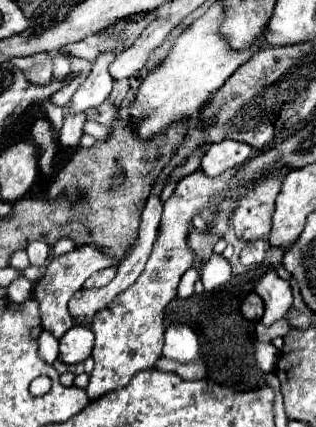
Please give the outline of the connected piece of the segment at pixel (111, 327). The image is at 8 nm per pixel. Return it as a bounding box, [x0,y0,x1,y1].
[85,169,235,399]

